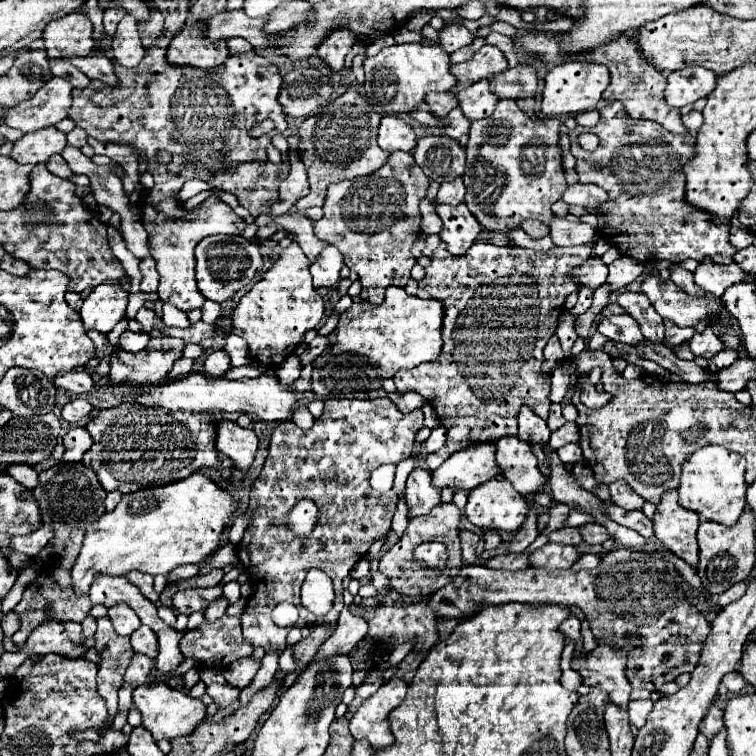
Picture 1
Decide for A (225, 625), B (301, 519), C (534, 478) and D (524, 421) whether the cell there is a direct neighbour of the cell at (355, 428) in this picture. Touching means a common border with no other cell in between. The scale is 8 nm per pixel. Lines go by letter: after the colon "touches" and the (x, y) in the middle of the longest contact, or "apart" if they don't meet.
A: touches (243, 635)
B: touches (316, 518)
C: apart
D: apart

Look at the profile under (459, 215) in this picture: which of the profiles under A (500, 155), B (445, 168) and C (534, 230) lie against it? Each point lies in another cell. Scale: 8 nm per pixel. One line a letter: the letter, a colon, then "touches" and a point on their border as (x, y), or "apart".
A: touches (471, 212)
B: apart
C: apart

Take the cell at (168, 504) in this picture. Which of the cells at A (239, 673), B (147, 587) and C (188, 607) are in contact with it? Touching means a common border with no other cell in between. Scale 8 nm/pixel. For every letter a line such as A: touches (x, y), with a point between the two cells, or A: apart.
A: apart
B: touches (140, 571)
C: apart

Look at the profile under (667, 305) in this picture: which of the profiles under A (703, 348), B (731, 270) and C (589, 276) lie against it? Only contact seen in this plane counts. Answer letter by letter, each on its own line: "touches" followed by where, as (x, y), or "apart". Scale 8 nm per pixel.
A: touches (705, 327)
B: touches (713, 294)
C: apart

